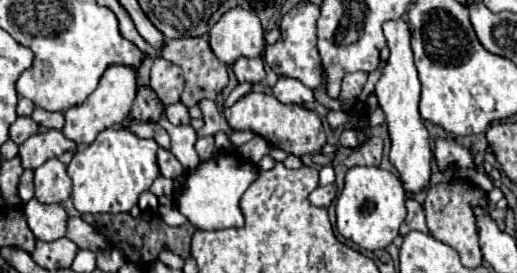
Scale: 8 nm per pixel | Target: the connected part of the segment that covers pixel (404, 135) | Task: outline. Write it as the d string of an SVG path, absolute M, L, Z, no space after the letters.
M388 20L384 24L384 36L388 40L390 56L386 60L380 80L376 82L376 96L378 96L378 104L384 110L386 122L388 122L388 134L390 134L390 142L392 142L390 162L400 172L404 188L408 192L418 192L430 180L432 150L430 150L430 138L428 138L428 130L424 126L424 118L418 112L420 80L418 80L418 70L412 60L408 22L406 20Z

